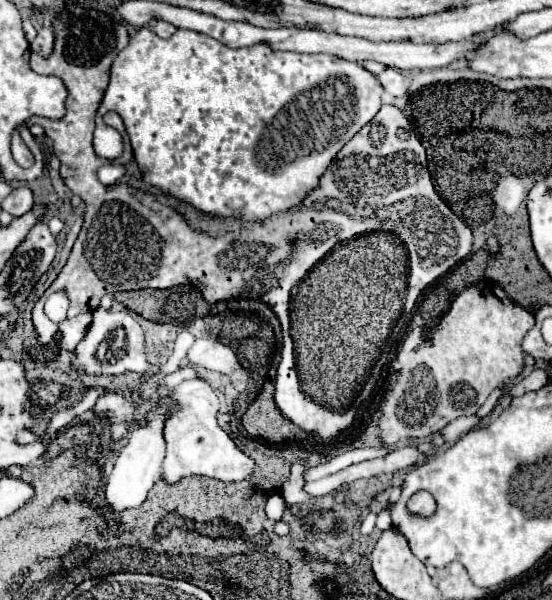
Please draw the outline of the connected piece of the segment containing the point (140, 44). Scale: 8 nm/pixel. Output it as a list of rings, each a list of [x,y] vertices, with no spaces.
[[[145,26],[129,40],[129,44],[115,58],[115,64],[111,68],[109,88],[97,110],[97,118],[95,118],[97,128],[93,132],[93,144],[97,144],[101,130],[105,130],[103,114],[113,110],[125,122],[125,128],[127,128],[127,134],[131,138],[131,146],[135,152],[135,162],[143,174],[145,184],[155,186],[169,196],[175,196],[177,200],[197,208],[199,212],[203,212],[207,216],[235,218],[235,220],[241,220],[243,224],[255,224],[255,222],[265,222],[273,214],[295,208],[297,204],[301,204],[305,200],[309,190],[319,186],[319,178],[325,174],[325,170],[329,168],[329,164],[337,156],[337,152],[379,112],[383,92],[385,90],[373,72],[363,70],[363,66],[359,62],[349,62],[339,56],[277,52],[277,50],[271,50],[267,44],[253,44],[253,46],[247,46],[241,50],[233,50],[233,48],[223,46],[221,42],[215,42],[213,38],[209,38],[205,34],[199,34],[193,30],[181,30],[181,28],[171,38],[163,40],[163,38],[155,36],[155,32],[151,28]]]

